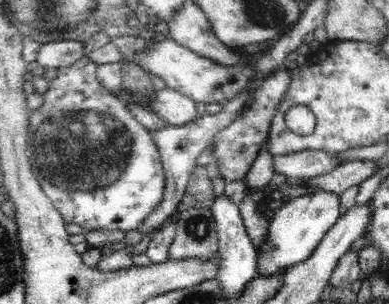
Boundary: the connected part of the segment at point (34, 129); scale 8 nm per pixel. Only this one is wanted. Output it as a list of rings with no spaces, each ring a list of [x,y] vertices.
[[[89,57],[76,60],[75,63],[69,64],[67,67],[59,67],[57,70],[57,77],[50,82],[48,91],[43,94],[42,105],[38,109],[34,109],[28,116],[26,132],[28,143],[27,153],[29,154],[29,158],[31,158],[33,177],[39,182],[39,185],[51,200],[55,209],[63,216],[66,224],[79,224],[85,231],[93,231],[94,229],[99,231],[115,231],[115,229],[121,229],[129,232],[138,229],[147,215],[159,205],[159,202],[163,199],[163,191],[165,191],[165,172],[163,171],[162,157],[159,153],[159,148],[153,142],[153,138],[151,138],[151,132],[131,114],[129,108],[125,106],[125,100],[121,100],[101,85],[96,76],[97,65]]]

